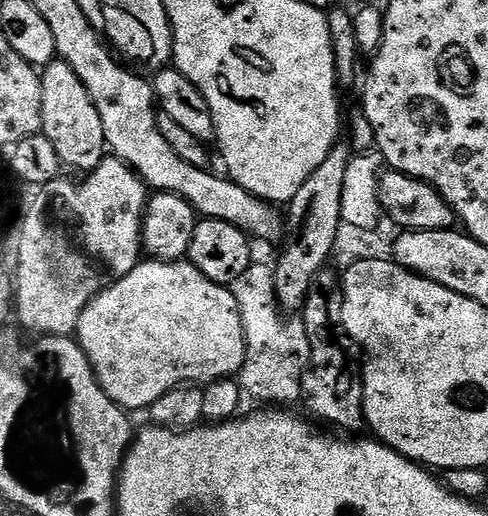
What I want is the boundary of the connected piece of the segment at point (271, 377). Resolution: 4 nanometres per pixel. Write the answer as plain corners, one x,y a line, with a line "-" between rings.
252,264
238,281
230,285
242,317
247,357
240,370
241,390
254,399
275,399
282,407
293,406
303,396
303,377
310,359
310,341
302,321
283,323
283,314
274,289
275,270

